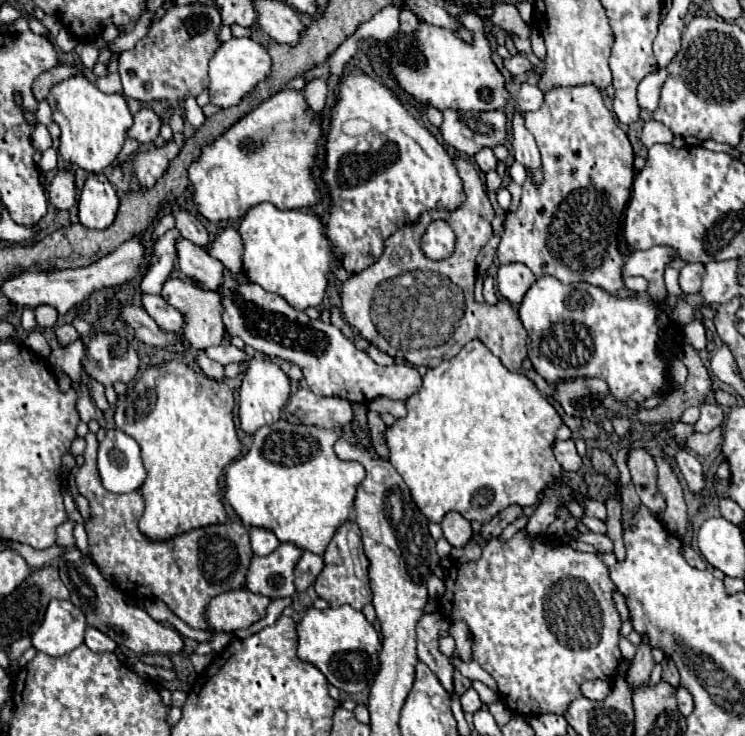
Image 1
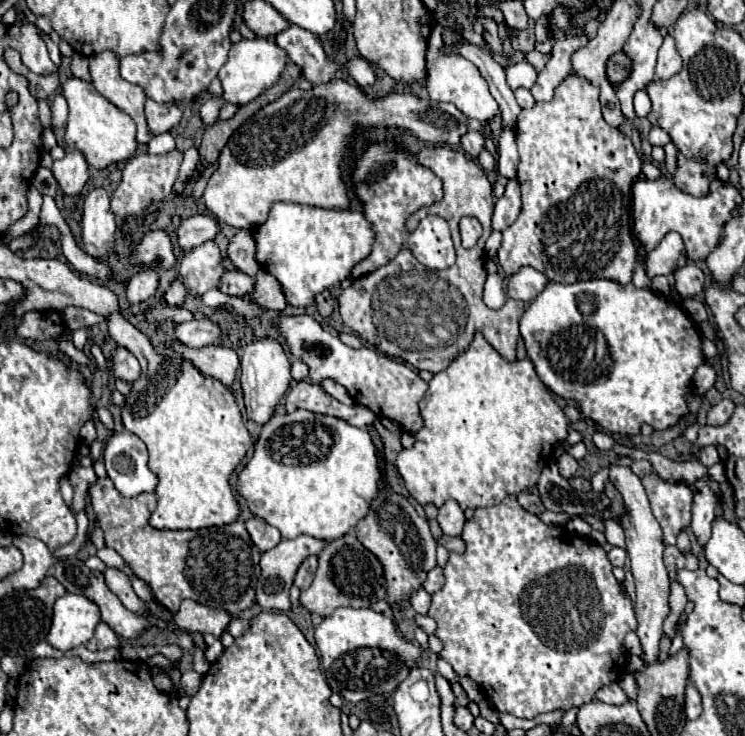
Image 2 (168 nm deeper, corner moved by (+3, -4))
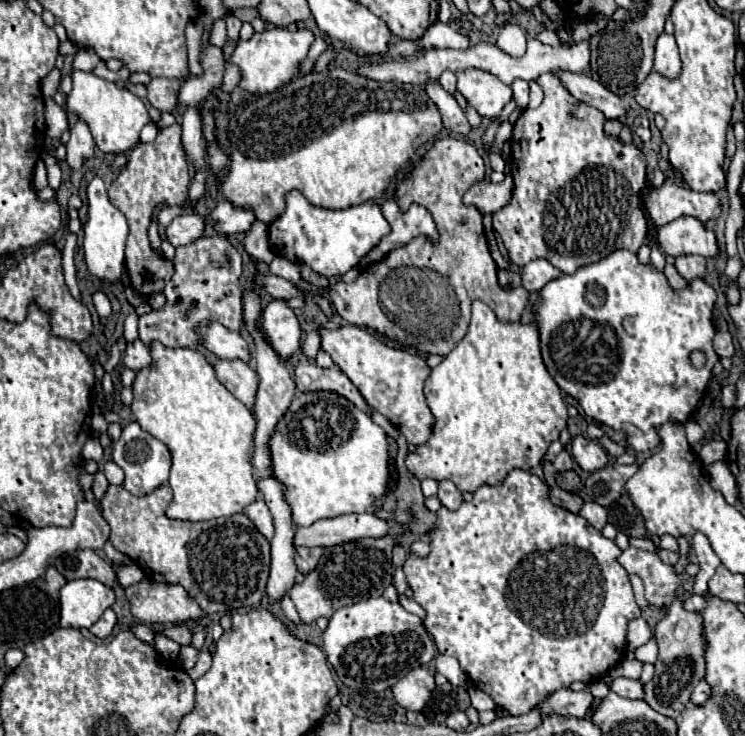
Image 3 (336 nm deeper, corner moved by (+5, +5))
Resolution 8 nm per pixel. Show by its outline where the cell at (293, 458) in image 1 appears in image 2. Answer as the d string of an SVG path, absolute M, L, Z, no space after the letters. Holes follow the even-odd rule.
M299 409L285 415L273 415L269 423L263 425L255 443L255 453L239 473L239 493L247 499L249 509L269 525L277 527L285 539L307 533L317 539L333 541L349 533L357 521L369 513L379 491L379 479L377 449L367 429L349 425L339 417Z

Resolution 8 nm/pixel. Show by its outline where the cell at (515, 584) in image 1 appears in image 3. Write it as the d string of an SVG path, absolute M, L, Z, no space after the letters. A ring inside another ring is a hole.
M511 470L501 486L497 488L481 486L473 494L473 500L463 502L459 510L451 512L447 508L441 508L437 512L437 528L429 532L431 534L431 554L427 558L417 558L409 554L403 566L407 582L413 590L415 602L427 612L427 618L423 624L427 632L433 636L439 652L457 658L461 664L461 670L473 680L473 684L481 688L485 694L489 694L497 706L505 708L513 716L527 714L533 706L543 702L547 694L567 688L571 682L577 682L577 680L595 682L607 676L607 672L613 666L617 666L625 656L625 632L627 632L629 620L641 616L641 608L635 602L627 572L617 562L617 556L621 554L621 550L615 546L615 542L607 540L585 518L551 504L547 494L549 494L549 486L539 476L525 472L525 470Z

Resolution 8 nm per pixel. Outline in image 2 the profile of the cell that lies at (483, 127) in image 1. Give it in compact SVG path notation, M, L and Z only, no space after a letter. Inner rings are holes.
M331 79L327 83L319 83L311 91L293 87L287 93L283 93L277 101L259 109L255 117L245 121L231 135L229 143L225 145L219 157L217 171L211 175L203 191L203 201L207 209L221 223L237 229L253 229L265 223L271 205L277 201L301 203L301 205L313 205L325 209L347 209L349 195L347 195L347 185L343 181L343 157L347 153L347 145L351 143L351 137L365 133L371 127L381 127L381 129L401 127L409 135L421 141L447 143L447 145L459 145L461 135L467 131L465 115L453 103L431 101L429 95L417 97L411 93L387 93L385 97L375 99L373 95L367 95L359 85L347 83L343 79Z

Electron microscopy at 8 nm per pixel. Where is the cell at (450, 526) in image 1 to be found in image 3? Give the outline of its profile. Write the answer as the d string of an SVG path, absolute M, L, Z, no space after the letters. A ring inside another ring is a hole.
M441 480L439 482L439 500L449 510L457 510L463 504L461 492L457 490L457 486L451 480Z

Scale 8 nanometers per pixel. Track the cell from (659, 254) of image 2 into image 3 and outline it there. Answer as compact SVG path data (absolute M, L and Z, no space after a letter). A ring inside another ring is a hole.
M681 216L659 228L659 246L665 256L683 256L683 254L701 254L715 256L717 244L715 234L699 220L691 216Z

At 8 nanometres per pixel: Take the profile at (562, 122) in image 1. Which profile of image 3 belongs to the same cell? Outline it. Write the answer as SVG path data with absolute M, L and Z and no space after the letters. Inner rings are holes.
M541 74L537 82L545 92L541 106L535 110L525 108L513 126L513 198L505 208L493 214L493 228L499 232L509 260L517 266L525 266L535 258L545 258L563 274L573 274L577 268L595 264L615 250L629 250L635 254L647 234L647 216L641 204L641 194L647 186L643 152L633 144L623 144L617 136L607 134L603 130L607 122L605 114L573 98L555 74ZM569 184L571 194L553 194Z

